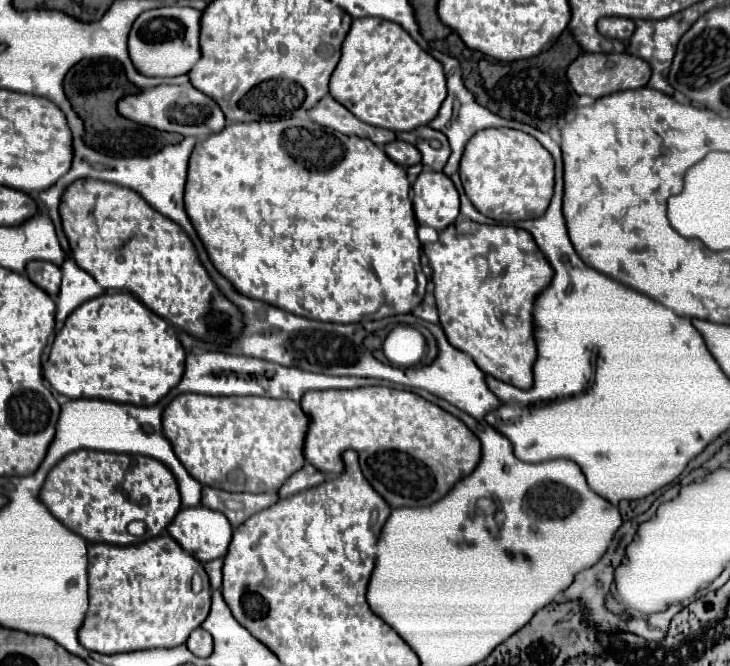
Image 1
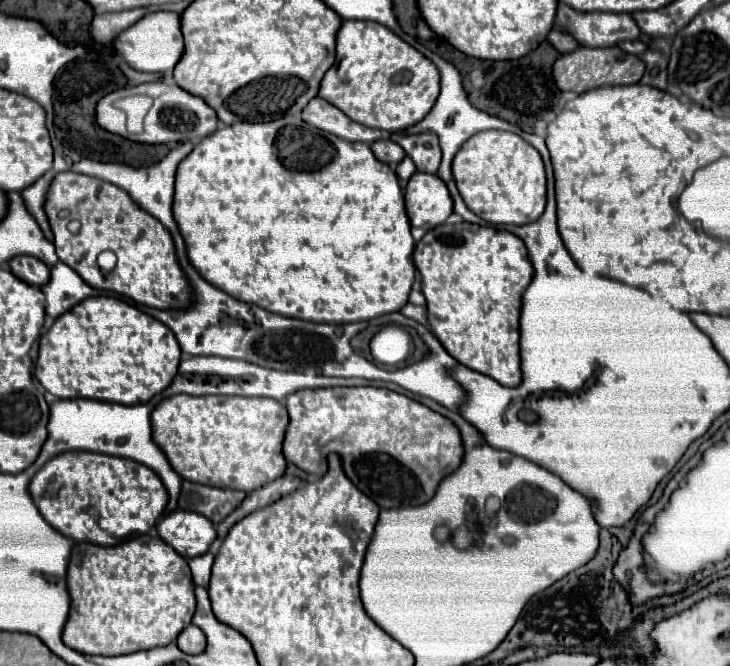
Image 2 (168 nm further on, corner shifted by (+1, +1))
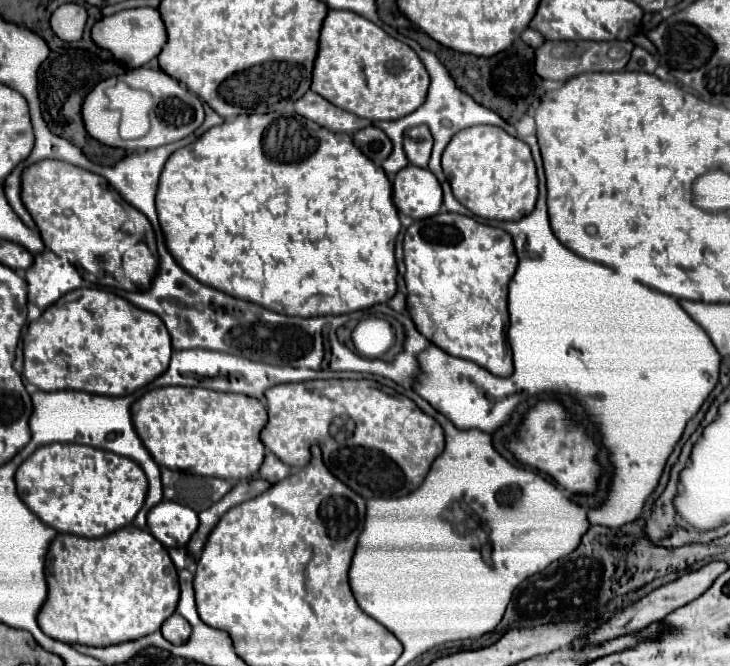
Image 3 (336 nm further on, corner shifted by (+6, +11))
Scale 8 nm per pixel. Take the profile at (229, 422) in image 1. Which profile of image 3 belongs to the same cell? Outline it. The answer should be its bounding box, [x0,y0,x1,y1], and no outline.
[131,386,269,482]

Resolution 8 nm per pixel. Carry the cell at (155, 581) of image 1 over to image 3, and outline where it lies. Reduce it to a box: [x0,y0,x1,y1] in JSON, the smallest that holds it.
[39,526,181,646]

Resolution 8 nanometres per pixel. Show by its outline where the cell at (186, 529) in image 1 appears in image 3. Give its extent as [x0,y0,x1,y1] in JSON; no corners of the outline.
[147,502,199,548]

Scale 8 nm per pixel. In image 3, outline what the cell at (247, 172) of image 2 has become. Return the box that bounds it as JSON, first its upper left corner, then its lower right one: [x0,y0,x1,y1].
[157,114,401,316]

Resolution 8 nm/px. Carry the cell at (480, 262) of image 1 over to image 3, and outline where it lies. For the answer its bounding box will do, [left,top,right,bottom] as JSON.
[403,212,519,376]

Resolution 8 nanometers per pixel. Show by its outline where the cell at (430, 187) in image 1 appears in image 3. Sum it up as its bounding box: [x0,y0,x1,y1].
[393,164,443,220]

